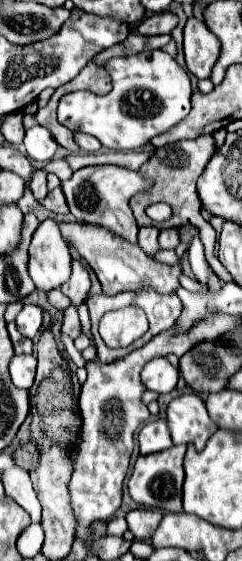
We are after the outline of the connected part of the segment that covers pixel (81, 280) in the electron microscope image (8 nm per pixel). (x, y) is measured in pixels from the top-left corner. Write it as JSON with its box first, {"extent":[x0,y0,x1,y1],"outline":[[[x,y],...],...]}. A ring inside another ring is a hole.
{"extent":[60,260,90,308],"outline":[[[72,260],[72,276],[66,284],[62,284],[60,290],[72,300],[72,306],[76,308],[86,302],[86,296],[90,292],[90,276],[80,260]]]}

